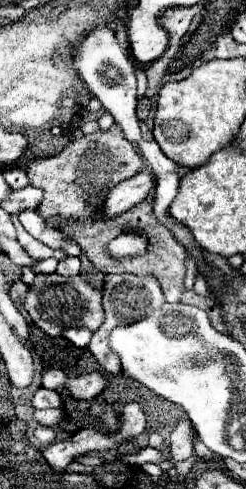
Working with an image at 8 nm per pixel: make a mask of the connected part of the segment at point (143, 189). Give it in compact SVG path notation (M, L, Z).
M139 172L137 176L121 182L105 198L103 216L117 216L133 208L137 202L143 202L151 194L155 184L157 184L157 178L151 172Z

